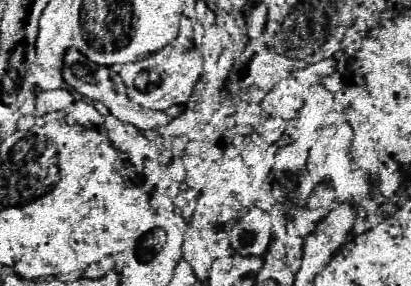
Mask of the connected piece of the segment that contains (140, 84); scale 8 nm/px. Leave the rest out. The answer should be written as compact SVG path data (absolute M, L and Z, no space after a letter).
M181 17L177 21L177 39L163 47L161 51L149 53L139 57L135 63L127 63L121 67L121 77L127 85L127 95L135 105L147 107L147 109L167 109L171 105L183 105L195 81L199 79L203 57L197 51L197 45L193 43L193 33L191 33L191 21L187 17Z

